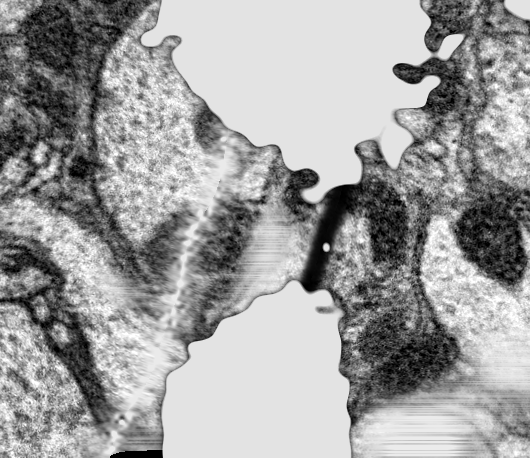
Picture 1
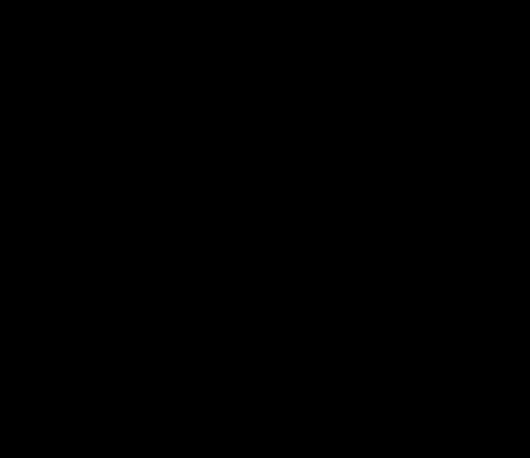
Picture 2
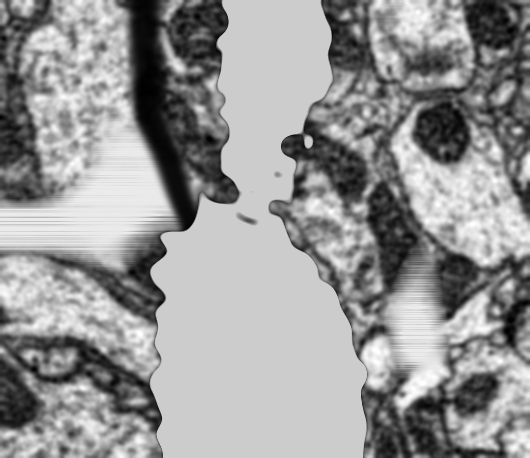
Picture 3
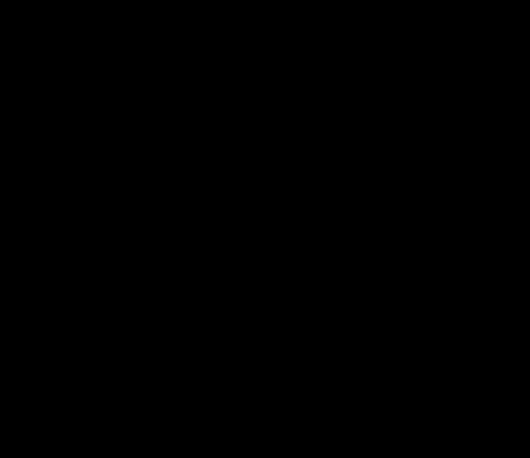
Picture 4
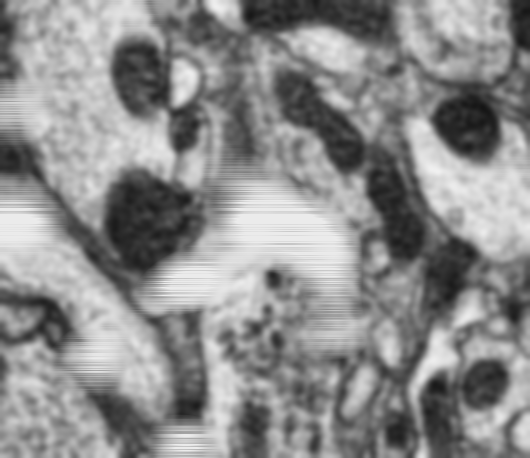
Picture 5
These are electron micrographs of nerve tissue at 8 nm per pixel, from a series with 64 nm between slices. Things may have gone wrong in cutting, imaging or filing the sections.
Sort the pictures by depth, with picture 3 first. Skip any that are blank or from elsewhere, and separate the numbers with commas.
3, 5, 1

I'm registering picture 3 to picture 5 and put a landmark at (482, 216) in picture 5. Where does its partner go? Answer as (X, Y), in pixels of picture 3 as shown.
(473, 232)

